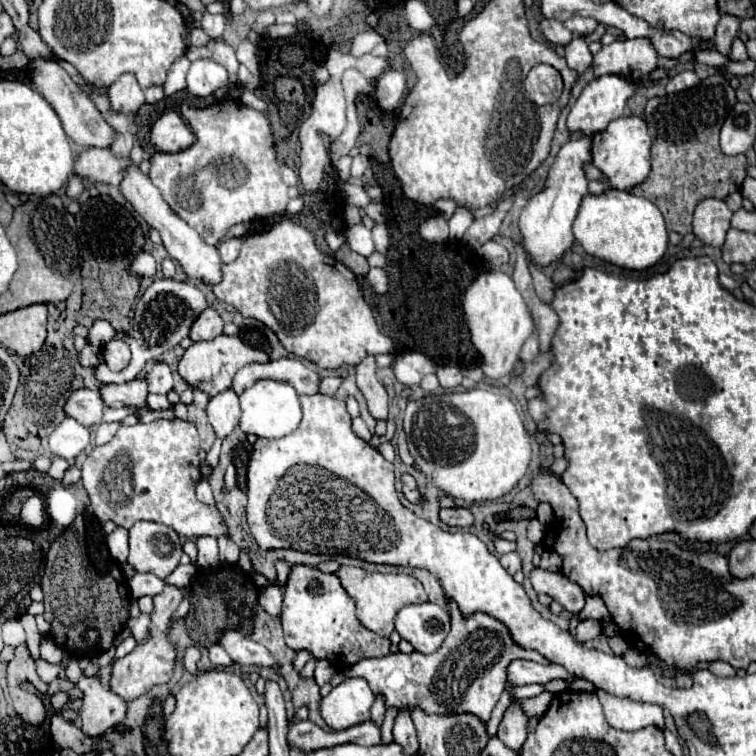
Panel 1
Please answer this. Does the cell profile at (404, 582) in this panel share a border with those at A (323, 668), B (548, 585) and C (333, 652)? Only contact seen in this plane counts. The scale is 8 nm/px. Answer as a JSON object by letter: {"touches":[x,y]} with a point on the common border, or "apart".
{"A":"apart","B":"apart","C":{"touches":[355,609]}}

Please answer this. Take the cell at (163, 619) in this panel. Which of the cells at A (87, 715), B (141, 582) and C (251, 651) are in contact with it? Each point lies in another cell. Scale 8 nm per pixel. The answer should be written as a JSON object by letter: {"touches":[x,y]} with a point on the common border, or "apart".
{"A":{"touches":[118,695]},"B":{"touches":[159,592]},"C":"apart"}

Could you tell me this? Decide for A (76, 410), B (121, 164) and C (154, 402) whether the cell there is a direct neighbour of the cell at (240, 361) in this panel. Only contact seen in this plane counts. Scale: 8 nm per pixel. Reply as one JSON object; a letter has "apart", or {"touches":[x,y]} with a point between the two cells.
{"A":"apart","B":"apart","C":"apart"}

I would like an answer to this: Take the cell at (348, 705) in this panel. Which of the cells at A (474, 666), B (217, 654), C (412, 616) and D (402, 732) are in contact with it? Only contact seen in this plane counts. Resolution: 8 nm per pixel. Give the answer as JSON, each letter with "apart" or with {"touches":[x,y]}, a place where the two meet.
{"A":{"touches":[362,678]},"B":"apart","C":"apart","D":"apart"}

